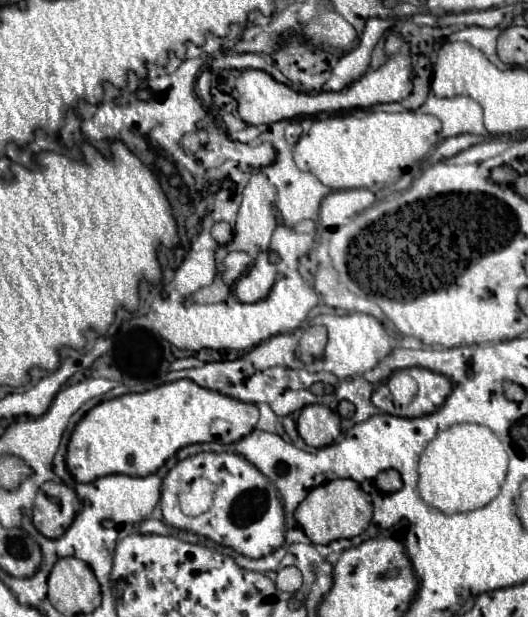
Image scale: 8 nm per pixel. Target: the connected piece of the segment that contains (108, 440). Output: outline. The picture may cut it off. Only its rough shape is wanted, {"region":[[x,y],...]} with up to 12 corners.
{"region":[[193,380],[99,402],[75,426],[77,482],[155,474],[259,420]]}

